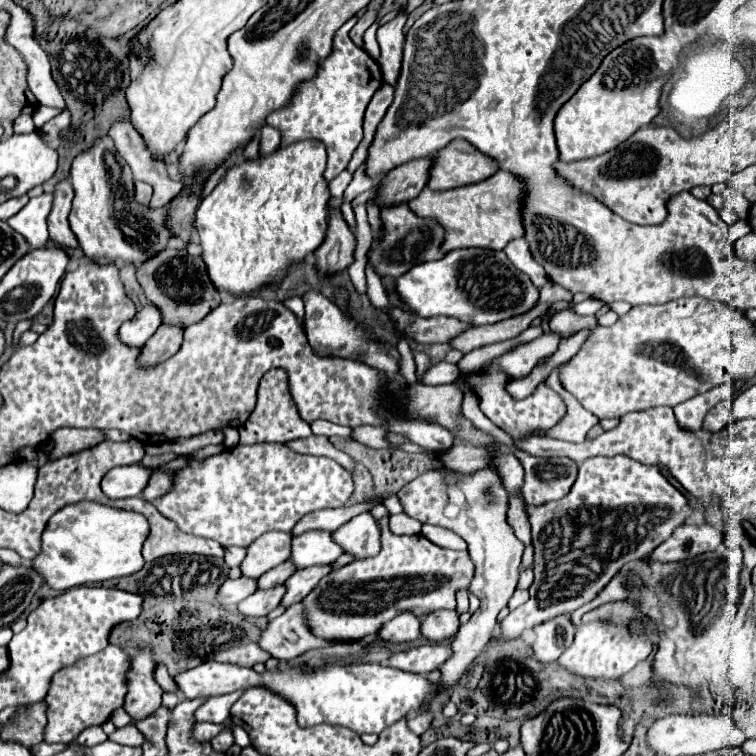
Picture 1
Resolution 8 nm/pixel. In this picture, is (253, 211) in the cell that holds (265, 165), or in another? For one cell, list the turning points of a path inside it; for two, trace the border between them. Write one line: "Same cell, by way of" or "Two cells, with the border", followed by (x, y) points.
Same cell, by way of (258, 202)

